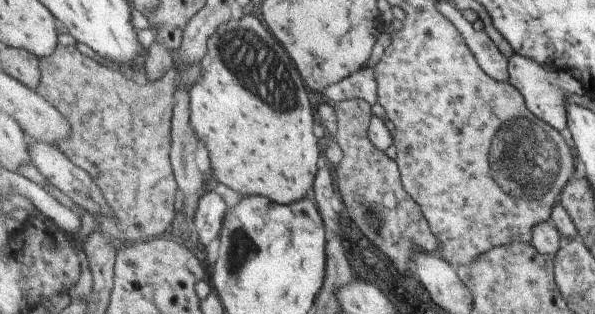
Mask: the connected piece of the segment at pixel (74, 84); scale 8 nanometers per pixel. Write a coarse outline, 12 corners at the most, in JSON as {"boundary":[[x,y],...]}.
{"boundary":[[59,43],[34,89],[62,151],[102,189],[118,245],[169,231],[178,89],[138,85]]}

